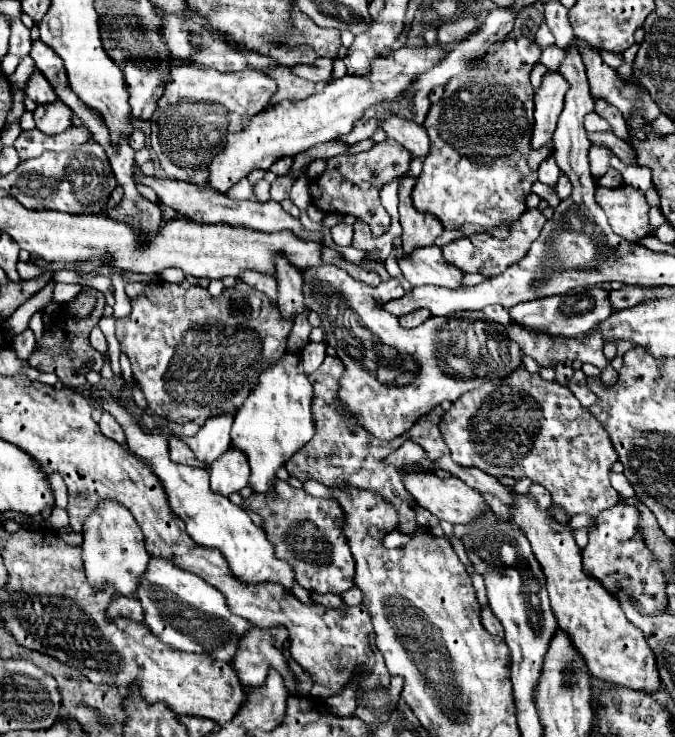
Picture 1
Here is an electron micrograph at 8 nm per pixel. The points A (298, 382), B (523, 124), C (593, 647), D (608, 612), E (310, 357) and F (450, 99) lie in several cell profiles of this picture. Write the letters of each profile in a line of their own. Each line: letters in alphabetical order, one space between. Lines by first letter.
A
B F
C D
E

